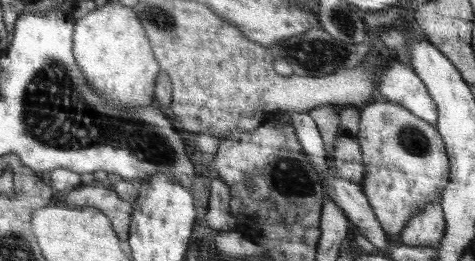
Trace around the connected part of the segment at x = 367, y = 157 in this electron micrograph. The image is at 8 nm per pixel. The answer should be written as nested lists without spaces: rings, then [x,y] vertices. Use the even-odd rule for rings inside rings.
[[[374,100],[360,112],[359,131],[353,137],[363,150],[365,175],[360,186],[370,201],[377,221],[390,242],[398,240],[401,231],[417,211],[423,211],[430,201],[439,201],[450,182],[450,161],[436,126],[417,117],[402,105]]]

